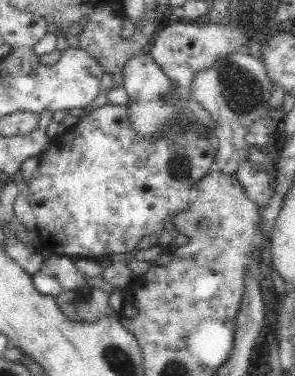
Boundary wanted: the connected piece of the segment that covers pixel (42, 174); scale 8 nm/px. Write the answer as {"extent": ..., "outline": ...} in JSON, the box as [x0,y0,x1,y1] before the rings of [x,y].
{"extent":[25,102,215,259],"outline":[[[106,102],[104,106],[91,111],[87,116],[85,114],[83,116],[79,117],[77,124],[67,127],[63,133],[58,134],[54,139],[50,139],[48,147],[38,157],[38,165],[28,180],[25,193],[35,215],[35,232],[42,240],[41,244],[53,251],[52,253],[72,256],[74,259],[100,259],[112,253],[131,252],[146,235],[161,234],[164,229],[164,221],[166,221],[168,215],[175,215],[188,209],[194,192],[194,184],[199,182],[213,166],[215,140],[211,142],[203,139],[193,125],[188,125],[188,131],[184,131],[182,135],[178,135],[174,139],[150,139],[150,141],[149,139],[141,139],[131,127],[126,106],[112,104],[111,102]]]}

